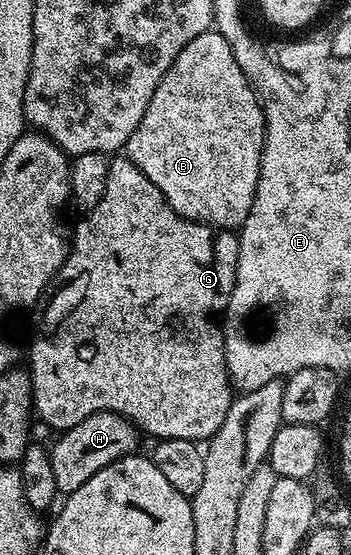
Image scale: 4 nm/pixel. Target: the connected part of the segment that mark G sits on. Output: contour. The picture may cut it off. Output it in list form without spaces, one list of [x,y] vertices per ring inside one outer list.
[[[115,158],[109,166],[109,178],[105,178],[105,194],[93,210],[82,217],[83,221],[75,228],[75,237],[69,240],[67,259],[59,267],[55,276],[59,280],[59,304],[51,304],[46,299],[39,306],[32,307],[31,315],[31,364],[29,371],[32,380],[32,402],[34,415],[48,425],[51,430],[66,430],[76,426],[83,418],[98,411],[116,412],[136,426],[140,433],[155,436],[160,440],[193,440],[206,442],[225,422],[233,399],[231,377],[227,375],[227,359],[223,349],[223,330],[215,315],[226,313],[227,303],[235,289],[237,278],[237,258],[239,257],[239,237],[234,231],[212,228],[209,224],[198,224],[177,214],[165,202],[161,190],[141,174],[132,160]]]

